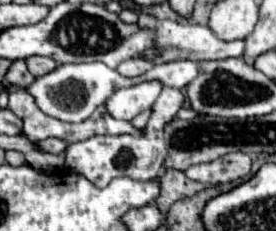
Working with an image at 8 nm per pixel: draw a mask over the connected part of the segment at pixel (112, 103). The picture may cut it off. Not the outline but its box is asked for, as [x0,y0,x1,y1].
[107,80,163,120]

